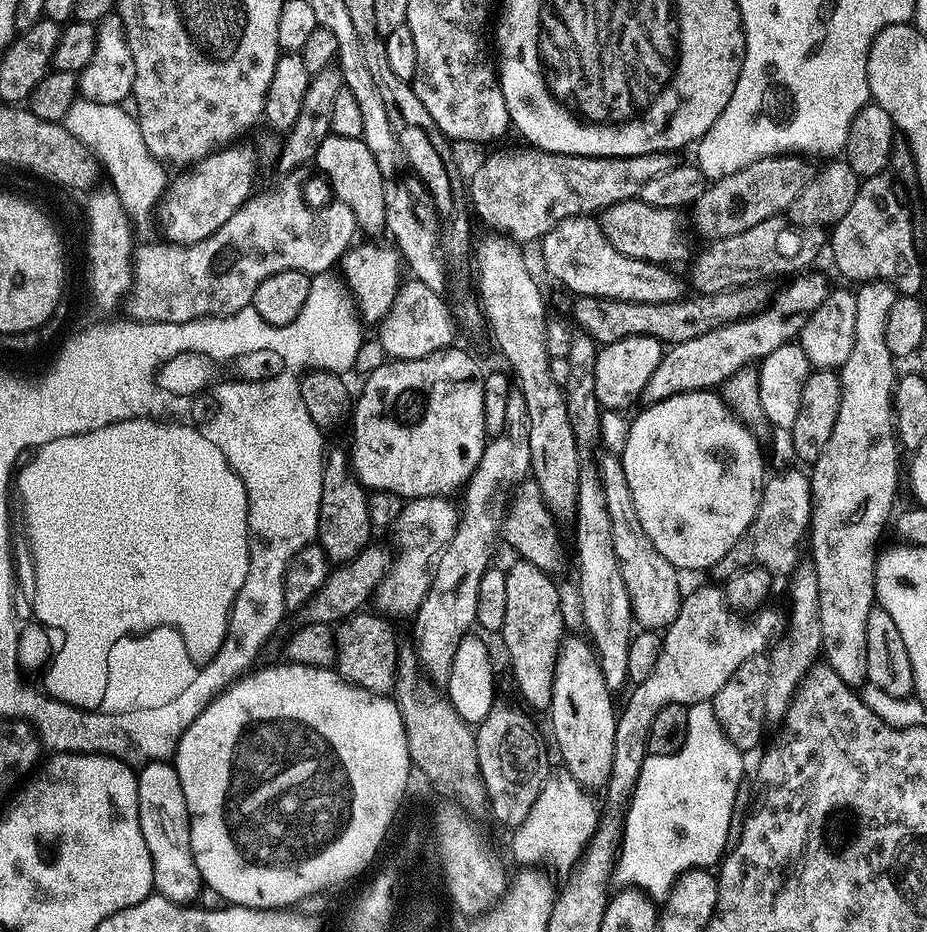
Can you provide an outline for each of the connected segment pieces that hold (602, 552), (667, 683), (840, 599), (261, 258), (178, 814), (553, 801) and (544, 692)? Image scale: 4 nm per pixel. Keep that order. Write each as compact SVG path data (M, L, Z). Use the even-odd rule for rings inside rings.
M585 471L580 477L580 489L576 495L576 572L580 575L580 612L584 615L584 628L587 639L596 649L596 657L602 670L602 678L606 678L606 686L614 694L619 693L623 684L629 683L626 670L626 657L630 655L630 642L634 635L634 621L632 619L632 603L626 590L626 582L622 582L620 559L614 554L612 541L612 523L610 510L606 504L604 491L600 479L595 471Z
M723 587L696 588L681 599L678 618L674 618L672 625L663 629L654 670L646 677L646 682L631 689L633 692L628 696L628 705L619 711L616 719L612 777L606 785L612 803L623 805L629 799L642 770L644 757L648 755L650 722L662 706L691 706L711 702L718 690L730 682L730 674L734 674L734 670L738 670L746 658L761 655L769 647L768 640L775 641L781 635L786 624L785 613L783 616L778 609L767 608L760 610L765 612L758 613L753 620L747 620L736 613L739 611L730 603Z
M866 280L855 289L855 321L854 321L854 350L850 358L838 369L840 385L842 386L842 406L838 406L838 422L834 422L834 430L830 434L830 439L826 442L826 447L822 454L818 454L815 464L810 468L810 479L812 481L812 519L810 521L810 548L812 553L810 559L816 565L816 577L818 578L818 606L820 607L820 621L822 622L822 656L842 678L842 682L853 686L860 686L867 681L868 671L866 670L866 618L870 610L877 603L876 598L876 564L878 561L878 551L876 552L876 539L884 532L884 527L889 527L890 521L894 516L896 504L896 487L900 484L900 456L898 451L898 441L896 429L894 427L894 413L892 411L892 393L898 379L898 371L894 365L894 358L890 354L890 349L886 347L886 317L890 315L890 306L894 306L897 298L897 291L886 280Z
M307 167L296 168L283 177L276 192L264 197L253 195L221 228L214 230L210 238L202 238L202 242L144 244L141 248L139 245L132 264L132 290L126 297L127 315L145 324L185 324L210 316L229 316L251 305L254 290L258 290L268 276L282 274L282 270L324 274L331 264L339 265L358 236L356 219L350 206L339 202L311 208L304 201L303 184L308 171Z
M149 760L139 769L136 781L138 822L142 826L142 838L146 838L146 850L150 850L155 895L165 896L176 904L191 905L200 893L202 881L198 866L194 862L190 842L190 817L176 765L168 760Z
M566 770L559 771L549 771L542 794L538 794L538 802L534 802L534 810L530 810L526 822L511 833L512 854L518 863L524 864L520 866L549 864L552 868L575 869L597 835L596 823L600 820L600 812L595 802L584 793L587 791L580 781Z
M521 558L506 568L506 622L502 629L504 648L512 659L516 684L536 708L551 709L556 658L563 642L564 612L560 609L560 592L549 573Z

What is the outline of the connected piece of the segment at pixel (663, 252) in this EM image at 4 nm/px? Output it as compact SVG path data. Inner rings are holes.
M637 198L605 208L599 213L598 223L610 245L622 254L648 263L676 266L674 264L686 259L692 252L688 245L688 232L684 229L684 220L680 216L683 215L677 210L646 206Z

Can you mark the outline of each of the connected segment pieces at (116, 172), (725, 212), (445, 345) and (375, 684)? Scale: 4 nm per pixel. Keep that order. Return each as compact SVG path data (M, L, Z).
M75 109L68 111L62 121L64 127L76 140L94 143L93 153L98 154L113 184L112 190L122 202L123 208L133 219L139 220L144 217L163 199L168 188L168 177L166 178L167 169L146 150L139 121L116 116L113 120L94 120L88 128L86 121L76 120L76 114Z
M807 155L767 156L758 162L750 162L750 166L742 166L742 170L734 174L726 174L726 178L711 181L694 205L697 226L708 238L733 236L742 234L742 230L750 230L750 226L758 226L758 222L766 222L766 218L787 213L818 171L817 165L812 165L804 156Z
M413 278L401 285L389 312L378 324L385 357L393 360L427 360L430 354L453 347L456 324L452 321L452 312L443 298L441 293Z
M361 610L355 616L339 621L334 628L334 645L334 668L342 680L373 694L388 694L393 691L398 643L396 644L391 628L382 617L371 616L368 610Z

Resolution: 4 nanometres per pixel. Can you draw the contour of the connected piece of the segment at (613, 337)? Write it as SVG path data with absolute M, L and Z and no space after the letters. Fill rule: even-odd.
M755 287L731 288L725 292L714 292L701 295L700 300L688 300L681 298L670 302L632 302L618 301L608 297L576 296L572 304L572 316L576 319L575 327L585 336L596 341L597 345L603 346L610 342L618 342L627 336L652 336L665 346L690 342L690 338L698 338L710 330L714 330L723 324L732 324L741 316L751 315L757 309Z

